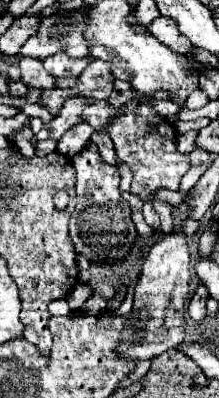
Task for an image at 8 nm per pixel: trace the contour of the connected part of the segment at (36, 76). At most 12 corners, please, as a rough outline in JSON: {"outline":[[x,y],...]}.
{"outline":[[21,58],[21,80],[27,86],[53,88],[41,60]]}

